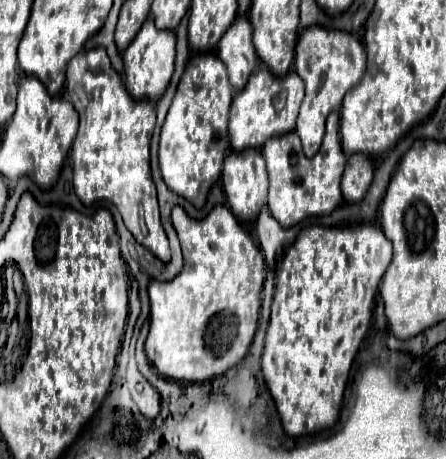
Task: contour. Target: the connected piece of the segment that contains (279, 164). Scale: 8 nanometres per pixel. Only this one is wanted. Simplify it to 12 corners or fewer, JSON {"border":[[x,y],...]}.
{"border":[[339,114],[319,154],[295,132],[261,148],[269,212],[285,228],[341,204]]}

